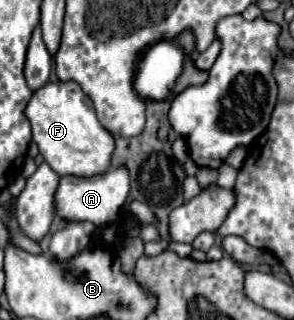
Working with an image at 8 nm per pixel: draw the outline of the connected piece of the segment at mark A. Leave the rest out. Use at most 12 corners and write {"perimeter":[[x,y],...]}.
{"perimeter":[[126,168],[64,176],[56,210],[64,220],[114,224],[130,192]]}

